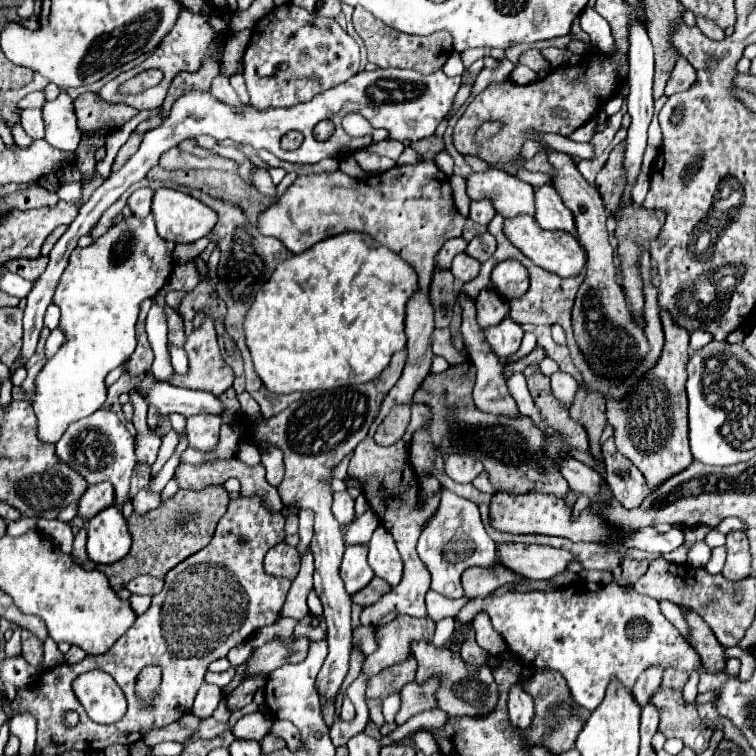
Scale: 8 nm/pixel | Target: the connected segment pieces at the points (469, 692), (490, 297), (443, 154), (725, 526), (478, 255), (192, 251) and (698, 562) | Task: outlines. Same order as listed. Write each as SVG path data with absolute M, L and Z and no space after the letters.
M412 641L412 655L418 659L416 683L426 683L430 677L440 679L436 691L438 709L456 717L484 717L496 709L498 685L488 665L466 665L462 657L450 649L434 647L430 641Z
M488 287L488 289L480 291L480 295L476 299L476 311L478 311L480 327L486 329L490 325L500 323L508 315L510 307L508 307L508 301L498 291Z
M442 149L442 151L436 155L434 163L438 165L438 169L440 169L440 171L444 171L448 177L452 177L452 165L454 165L454 161L452 161L452 157L448 155L448 151L446 151L446 149Z
M732 517L732 519L726 519L720 527L714 527L716 531L720 531L720 533L724 533L724 535L728 535L730 531L746 531L746 525L744 525L744 521L740 521L740 519L736 519L736 517Z
M484 233L484 235L478 235L474 237L468 247L466 247L466 253L474 259L478 259L480 263L484 263L492 253L496 251L496 239L490 235L490 233Z
M198 239L194 243L180 243L180 245L176 245L176 249L174 249L176 263L188 263L188 261L196 259L206 249L208 243L210 243L210 239Z
M698 541L688 549L688 563L692 567L706 567L710 557L712 557L712 549L704 541Z

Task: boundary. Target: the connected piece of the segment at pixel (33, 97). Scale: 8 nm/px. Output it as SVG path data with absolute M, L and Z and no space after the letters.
M34 91L30 95L26 95L24 99L18 101L18 107L20 109L28 109L28 107L42 107L44 105L44 93L40 91Z

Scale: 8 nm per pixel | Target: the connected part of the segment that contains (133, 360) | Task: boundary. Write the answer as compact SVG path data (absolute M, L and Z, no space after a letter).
M146 299L140 307L140 315L138 315L138 323L136 323L136 351L132 353L132 357L128 359L128 373L132 377L140 377L144 373L148 373L152 361L154 361L154 353L150 349L150 343L146 339L146 329L144 329L144 319L146 319L146 313L152 305L152 299Z

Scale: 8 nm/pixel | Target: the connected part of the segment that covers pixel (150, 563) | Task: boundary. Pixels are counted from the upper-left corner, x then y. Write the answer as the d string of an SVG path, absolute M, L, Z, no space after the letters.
M206 487L200 491L188 491L178 489L178 493L166 501L160 503L160 507L138 515L136 511L128 517L128 525L132 531L132 549L130 553L116 561L114 565L96 565L98 571L102 571L110 587L119 591L128 583L128 579L136 575L148 574L152 577L164 577L172 567L176 567L180 561L190 557L192 553L204 549L216 529L216 523L220 515L224 513L224 507L228 507L228 491L224 487Z

